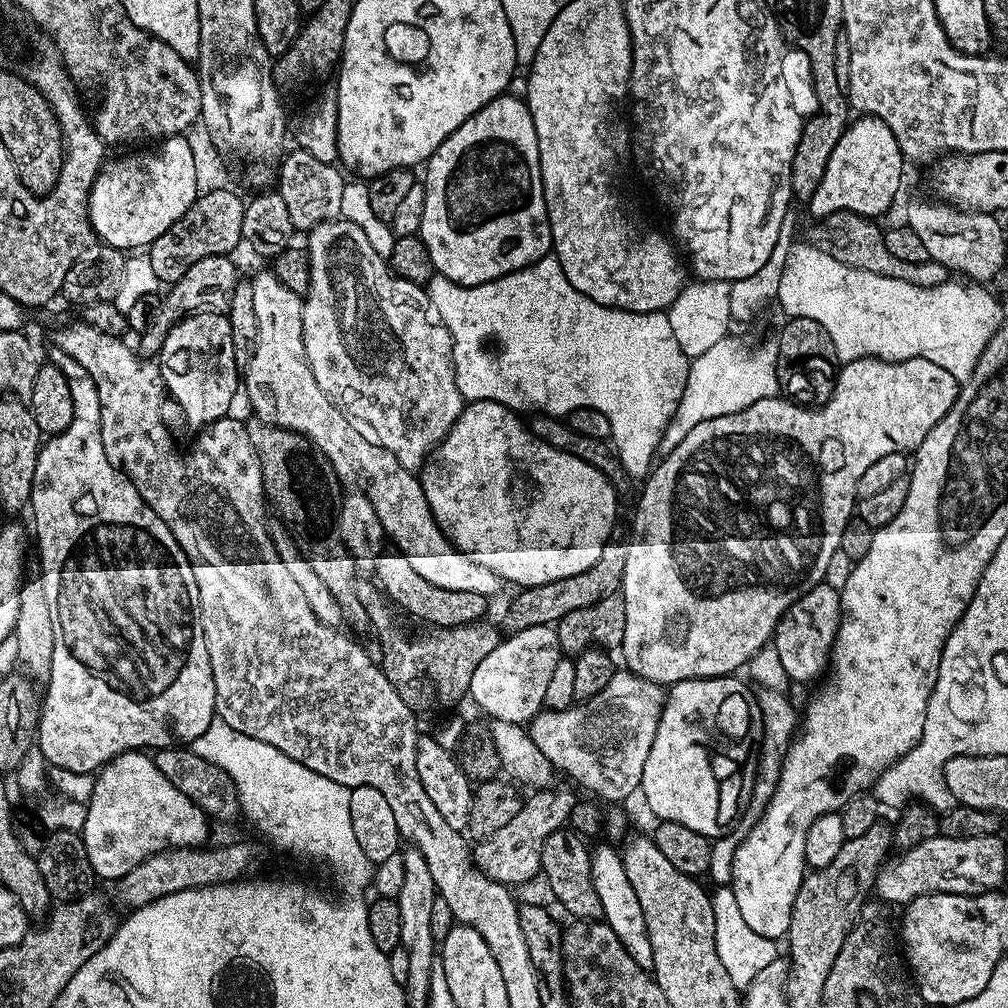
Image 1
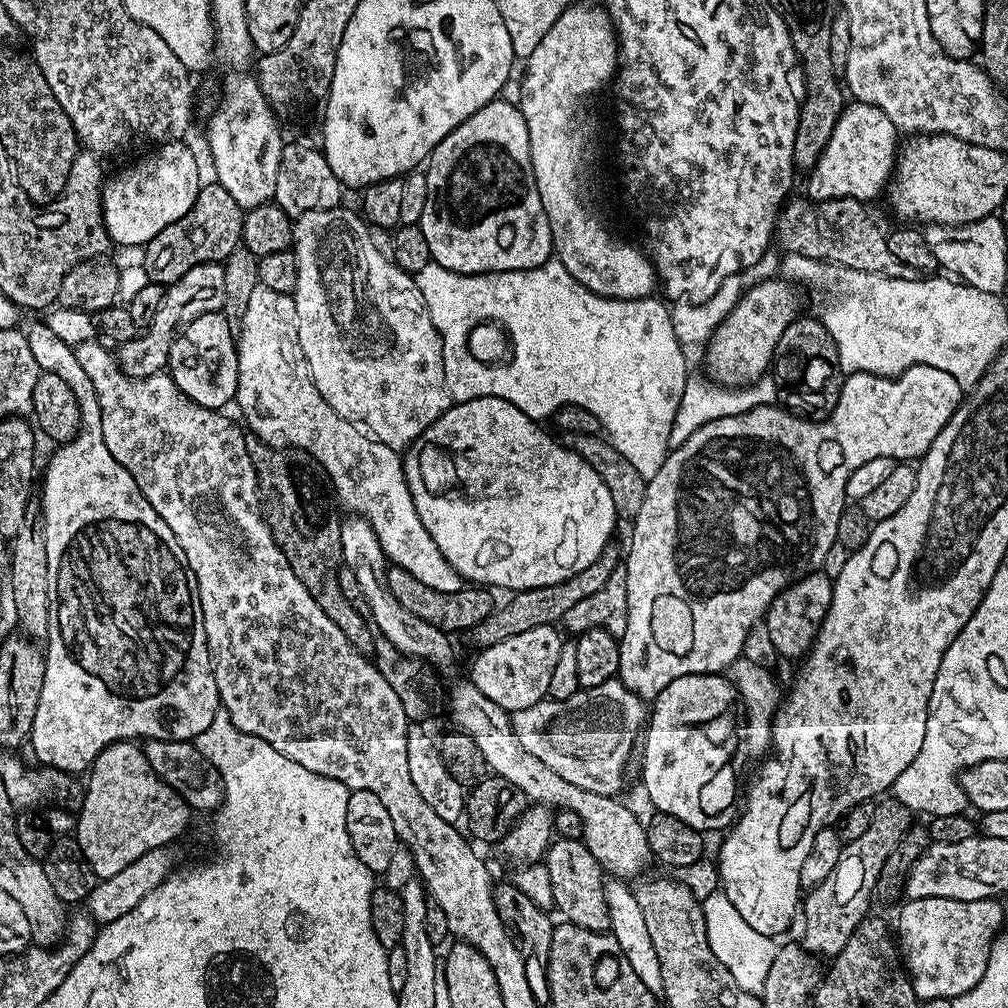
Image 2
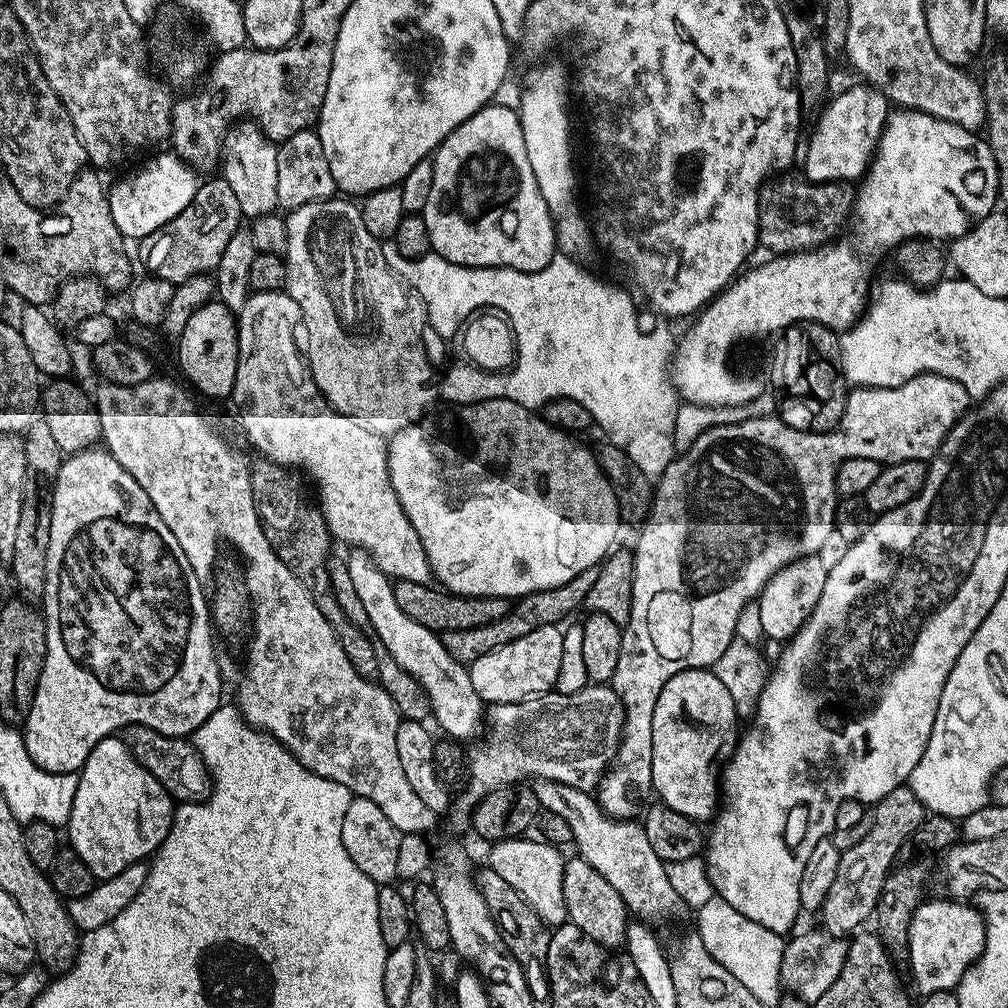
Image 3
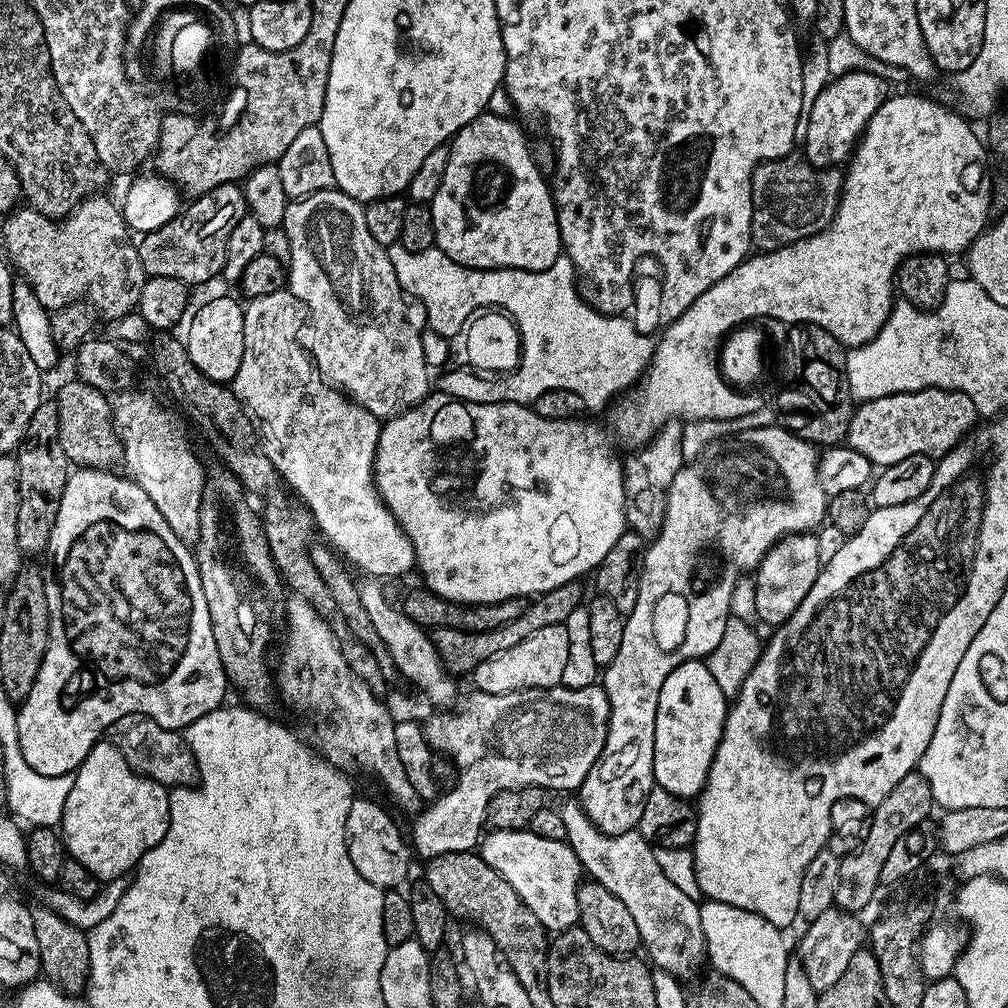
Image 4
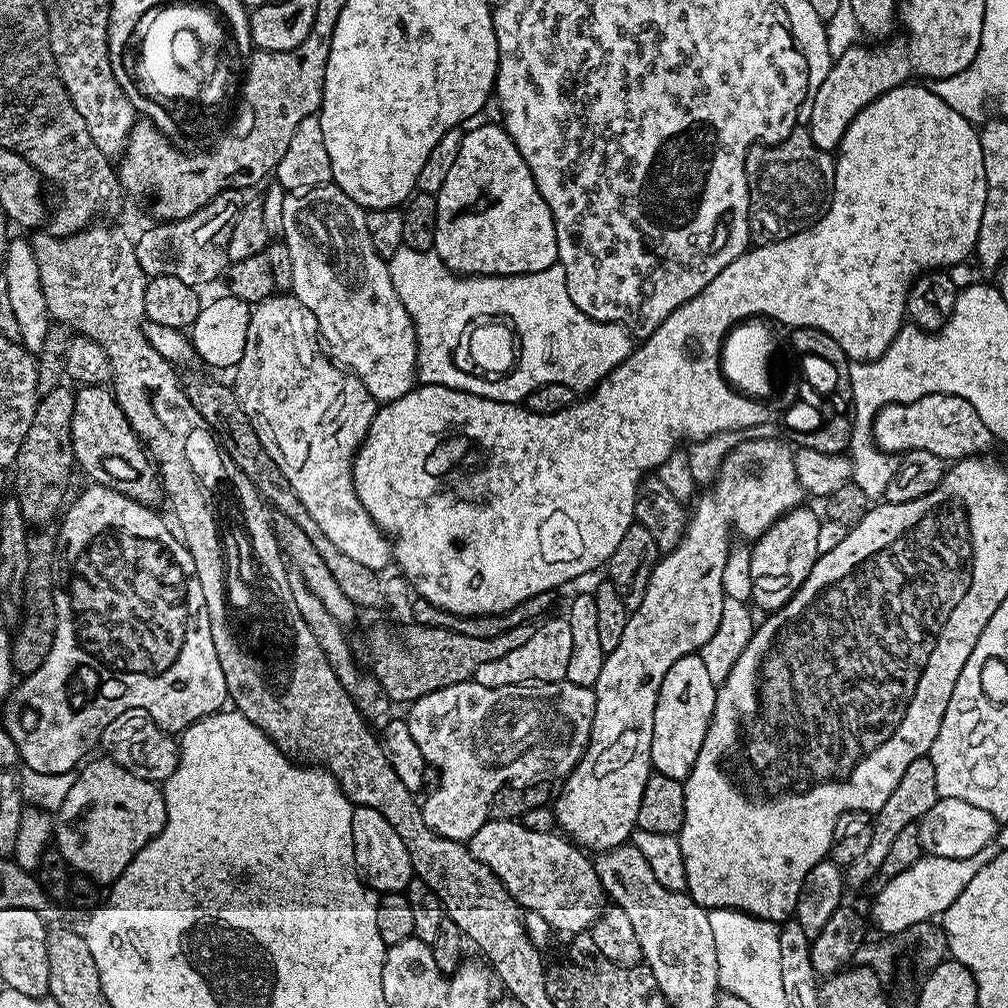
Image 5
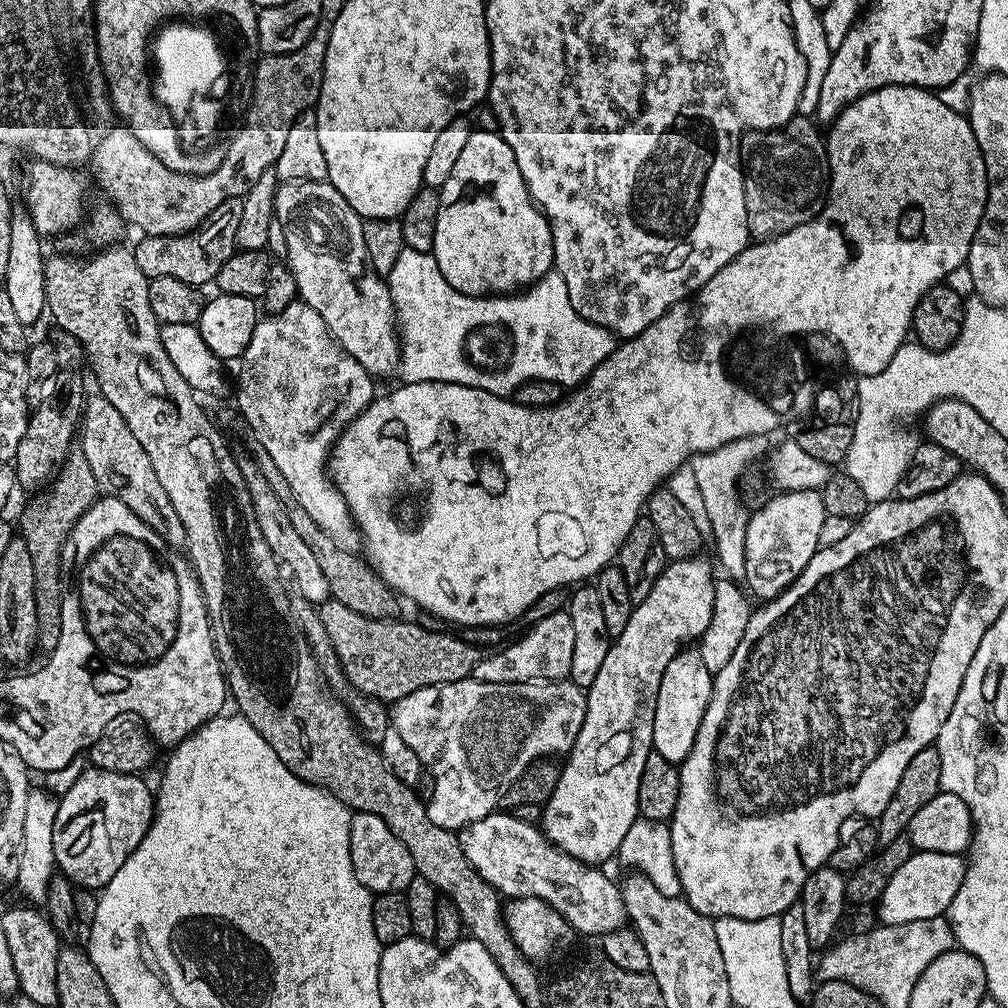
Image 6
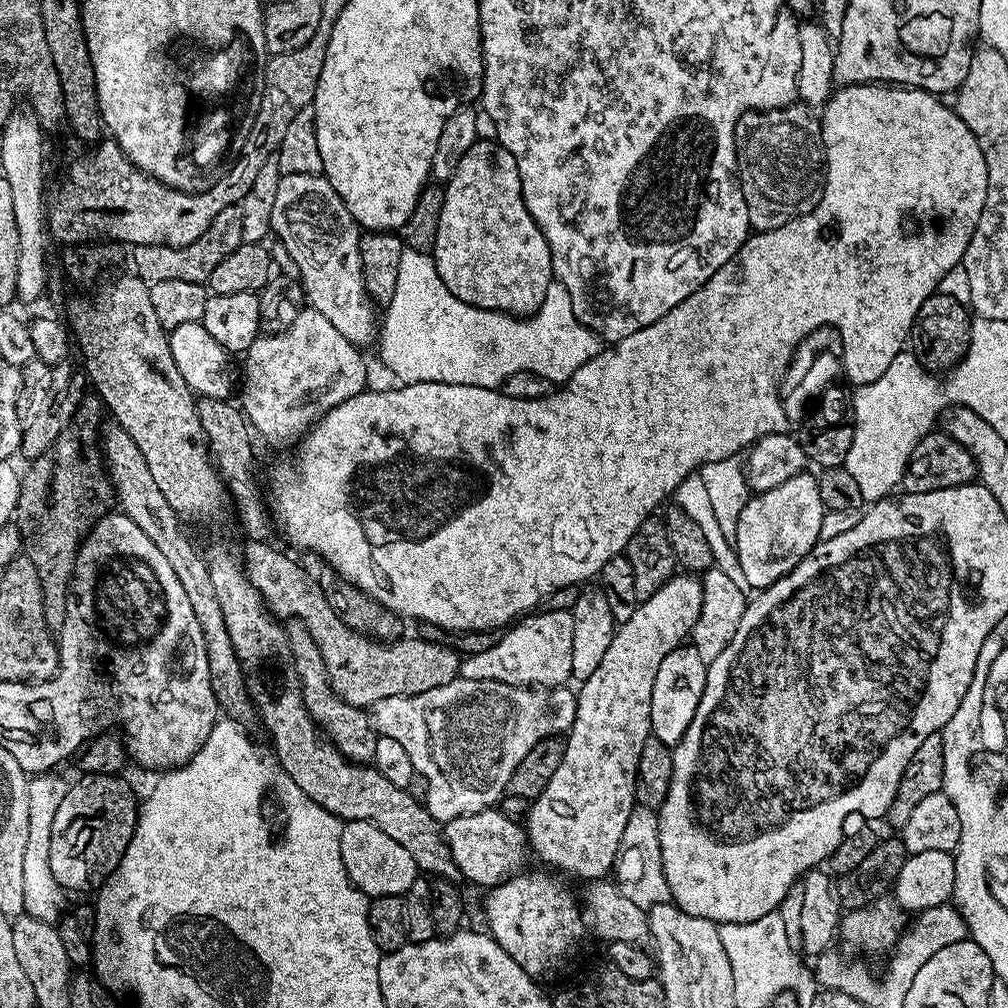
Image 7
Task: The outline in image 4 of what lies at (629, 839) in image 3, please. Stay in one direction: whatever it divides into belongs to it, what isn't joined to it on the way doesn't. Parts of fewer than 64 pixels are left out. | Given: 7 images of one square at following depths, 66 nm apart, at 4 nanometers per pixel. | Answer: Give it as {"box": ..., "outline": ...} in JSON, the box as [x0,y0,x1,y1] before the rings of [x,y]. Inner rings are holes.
{"box":[558,800,706,978],"outline":[[[567,800],[570,801],[561,805],[558,811],[566,826],[565,841],[574,850],[581,869],[626,905],[638,926],[643,951],[648,951],[647,959],[657,969],[677,978],[690,975],[706,960],[700,904],[662,874],[655,847],[642,838],[637,829],[606,835],[594,826],[579,801]]]}

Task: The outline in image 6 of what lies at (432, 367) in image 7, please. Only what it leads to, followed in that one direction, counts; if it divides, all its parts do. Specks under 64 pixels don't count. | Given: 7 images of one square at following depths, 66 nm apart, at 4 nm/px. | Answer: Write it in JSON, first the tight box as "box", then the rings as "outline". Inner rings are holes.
{"box":[386,247,618,398],"outline":[[[405,247],[402,250],[402,254],[398,254],[398,262],[394,262],[394,266],[386,273],[386,283],[390,290],[392,305],[396,311],[396,327],[400,338],[400,366],[398,376],[401,376],[399,379],[405,384],[417,384],[418,382],[461,384],[462,386],[470,386],[471,388],[481,388],[490,394],[505,398],[511,397],[518,386],[522,386],[531,380],[553,380],[554,382],[563,384],[565,389],[572,390],[587,380],[588,375],[616,349],[618,343],[617,337],[613,336],[611,332],[608,332],[594,322],[590,322],[586,318],[582,318],[578,314],[578,310],[574,310],[574,306],[570,306],[570,294],[566,294],[566,282],[562,278],[562,274],[555,270],[545,274],[537,284],[531,285],[527,290],[521,290],[515,294],[467,296],[458,290],[454,290],[454,286],[450,286],[450,282],[446,282],[446,278],[442,278],[442,274],[438,270],[438,262],[432,257],[431,252],[419,252],[413,248]],[[476,328],[484,328],[484,332],[488,332],[488,340],[492,340],[492,344],[496,344],[496,340],[500,340],[500,344],[508,344],[508,348],[504,348],[504,356],[508,356],[508,364],[504,364],[504,368],[500,368],[500,372],[484,372],[484,368],[472,368],[472,364],[464,364],[464,340],[468,340],[468,332],[476,332]]]}

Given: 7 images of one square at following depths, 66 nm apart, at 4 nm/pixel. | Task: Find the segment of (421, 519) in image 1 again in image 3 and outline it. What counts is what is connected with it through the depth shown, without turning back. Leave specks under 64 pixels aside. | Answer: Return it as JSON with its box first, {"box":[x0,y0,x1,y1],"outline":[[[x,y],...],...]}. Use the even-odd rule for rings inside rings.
{"box":[231,291,434,584],"outline":[[[287,291],[278,292],[252,292],[248,301],[244,303],[238,310],[238,370],[236,371],[236,381],[232,387],[231,399],[236,400],[236,404],[240,407],[240,424],[244,427],[244,432],[248,435],[248,440],[257,448],[261,457],[273,460],[276,464],[285,465],[293,470],[300,470],[304,467],[308,471],[307,479],[316,483],[315,495],[318,497],[318,503],[324,521],[328,523],[328,531],[332,533],[337,541],[345,540],[348,546],[355,546],[364,549],[368,556],[375,564],[388,575],[393,581],[405,580],[406,582],[422,582],[423,584],[432,584],[434,577],[432,567],[426,558],[426,550],[422,546],[422,538],[418,538],[418,530],[414,530],[414,526],[410,526],[410,518],[406,518],[406,514],[400,505],[400,498],[394,494],[394,486],[390,482],[390,474],[388,473],[388,450],[386,447],[385,437],[380,436],[377,432],[370,431],[365,424],[361,424],[359,420],[355,420],[353,416],[343,416],[342,413],[336,411],[328,405],[323,394],[318,390],[318,386],[312,380],[312,374],[308,370],[305,357],[296,349],[296,332],[292,329],[292,319],[300,316],[300,307],[294,302],[294,298],[288,296]]]}

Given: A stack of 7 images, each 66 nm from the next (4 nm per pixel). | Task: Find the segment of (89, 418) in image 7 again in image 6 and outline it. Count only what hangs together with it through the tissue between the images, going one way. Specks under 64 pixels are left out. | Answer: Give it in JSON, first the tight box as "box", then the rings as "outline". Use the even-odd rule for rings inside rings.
{"box":[19,450,98,650],"outline":[[[72,450],[64,461],[54,483],[47,494],[36,494],[24,508],[20,516],[19,535],[26,542],[26,550],[30,550],[30,558],[34,562],[34,598],[36,603],[36,640],[45,650],[58,646],[58,634],[62,634],[62,598],[64,592],[60,588],[60,568],[62,572],[62,553],[68,543],[72,527],[90,510],[90,506],[98,499],[98,485],[94,478],[94,470],[90,470],[90,462],[86,462],[83,452]]]}

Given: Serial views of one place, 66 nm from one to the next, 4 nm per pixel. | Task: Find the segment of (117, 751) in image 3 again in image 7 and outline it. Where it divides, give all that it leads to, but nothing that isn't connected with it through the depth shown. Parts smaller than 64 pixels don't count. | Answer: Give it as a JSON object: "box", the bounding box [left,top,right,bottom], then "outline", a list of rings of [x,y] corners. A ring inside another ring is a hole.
{"box":[46,774,138,894],"outline":[[[84,774],[79,778],[62,798],[58,814],[54,814],[46,847],[52,875],[72,894],[99,889],[111,876],[122,854],[126,854],[126,846],[130,846],[138,811],[138,796],[136,800],[131,786],[119,775]]]}

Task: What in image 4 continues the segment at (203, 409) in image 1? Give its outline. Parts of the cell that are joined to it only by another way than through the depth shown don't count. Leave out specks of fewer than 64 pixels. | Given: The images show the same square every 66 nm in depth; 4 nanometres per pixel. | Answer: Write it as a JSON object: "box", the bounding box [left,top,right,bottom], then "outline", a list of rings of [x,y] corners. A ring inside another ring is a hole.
{"box":[186,296,244,384],"outline":[[[216,296],[208,300],[196,313],[191,313],[188,324],[188,340],[186,347],[190,362],[218,384],[228,384],[238,374],[238,366],[242,366],[242,350],[244,349],[244,309],[232,296]]]}

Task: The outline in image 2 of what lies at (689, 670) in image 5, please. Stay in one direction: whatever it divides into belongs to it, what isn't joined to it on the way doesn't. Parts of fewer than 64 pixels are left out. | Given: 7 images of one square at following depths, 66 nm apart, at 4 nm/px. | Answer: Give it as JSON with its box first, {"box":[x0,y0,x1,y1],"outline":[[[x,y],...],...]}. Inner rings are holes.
{"box":[642,672,738,834],"outline":[[[690,672],[682,678],[674,678],[670,686],[661,690],[655,700],[650,704],[650,719],[646,724],[646,731],[642,736],[642,748],[644,744],[644,792],[648,795],[648,800],[653,804],[656,812],[665,812],[682,822],[686,822],[692,828],[697,828],[701,834],[709,834],[715,828],[727,829],[733,823],[734,811],[732,803],[736,800],[736,768],[728,764],[728,751],[732,748],[732,731],[738,728],[738,697],[736,689],[732,687],[731,680],[720,674],[709,674],[706,672]]]}

